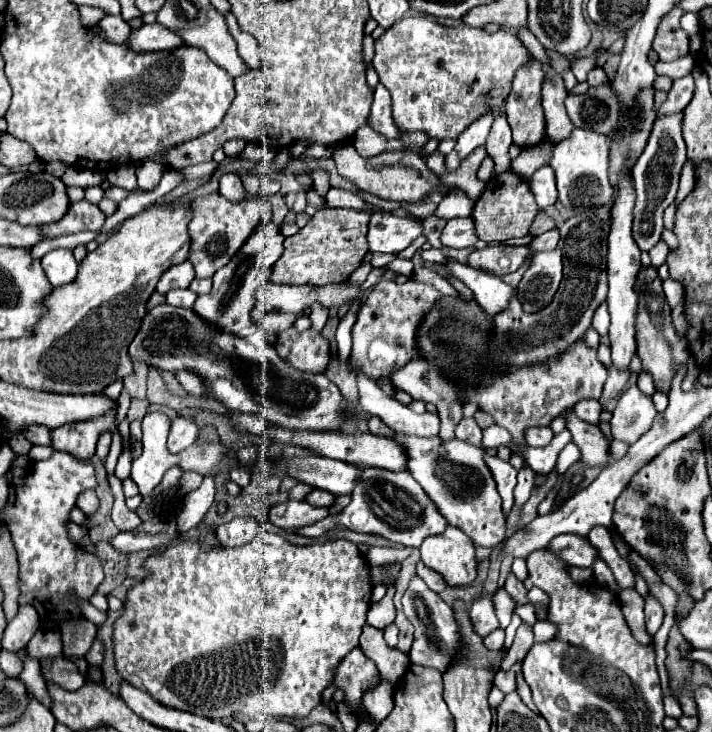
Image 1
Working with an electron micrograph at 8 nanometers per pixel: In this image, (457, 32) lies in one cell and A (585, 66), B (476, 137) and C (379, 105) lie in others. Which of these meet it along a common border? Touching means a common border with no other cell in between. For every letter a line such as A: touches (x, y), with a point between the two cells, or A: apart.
A: apart
B: touches (471, 122)
C: touches (391, 107)

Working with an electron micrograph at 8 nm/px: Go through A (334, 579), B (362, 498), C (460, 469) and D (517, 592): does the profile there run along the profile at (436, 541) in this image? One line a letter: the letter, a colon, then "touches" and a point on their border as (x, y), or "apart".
A: apart
B: touches (433, 534)
C: touches (463, 533)
D: apart

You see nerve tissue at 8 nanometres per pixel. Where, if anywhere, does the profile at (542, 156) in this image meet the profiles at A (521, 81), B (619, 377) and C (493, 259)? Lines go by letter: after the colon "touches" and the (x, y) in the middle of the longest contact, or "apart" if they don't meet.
A: touches (532, 145)
B: apart
C: apart

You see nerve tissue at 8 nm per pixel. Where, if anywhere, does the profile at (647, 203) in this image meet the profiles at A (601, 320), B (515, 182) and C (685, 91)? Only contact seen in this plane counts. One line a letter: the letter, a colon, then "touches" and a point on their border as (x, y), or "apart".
A: apart
B: apart
C: touches (669, 114)

